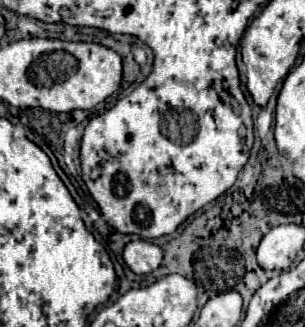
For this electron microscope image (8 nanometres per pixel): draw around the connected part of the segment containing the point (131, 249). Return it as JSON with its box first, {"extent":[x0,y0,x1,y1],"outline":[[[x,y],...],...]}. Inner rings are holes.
{"extent":[124,240,162,274],"outline":[[[132,240],[124,248],[124,262],[134,274],[150,274],[162,262],[162,250],[148,240]]]}

